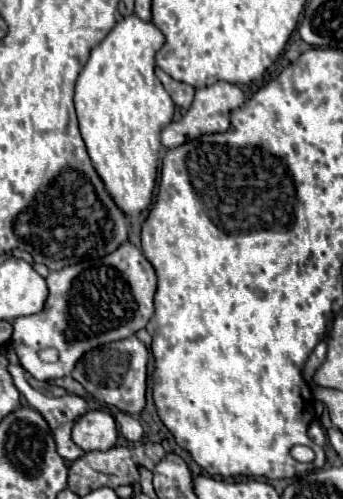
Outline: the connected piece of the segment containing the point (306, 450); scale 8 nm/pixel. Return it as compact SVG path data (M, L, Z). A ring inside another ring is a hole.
M293 446L291 454L299 462L313 462L315 460L315 452L309 446Z

